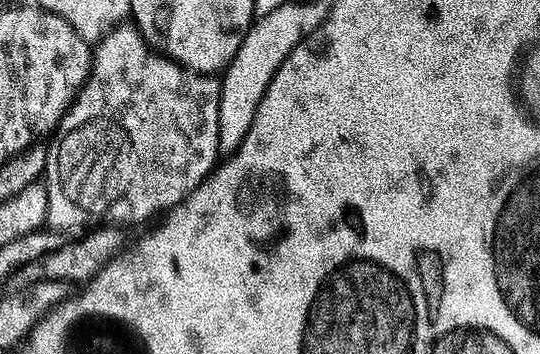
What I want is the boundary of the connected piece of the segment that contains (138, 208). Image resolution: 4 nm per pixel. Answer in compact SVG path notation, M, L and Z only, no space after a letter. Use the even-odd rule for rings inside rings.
M123 22L112 29L101 40L97 41L92 48L92 59L90 62L90 76L86 79L86 85L78 92L70 108L62 115L62 120L57 126L56 137L58 145L52 148L52 168L58 171L58 188L47 187L48 214L46 224L51 229L68 231L70 226L81 225L102 226L109 222L114 226L127 226L126 224L138 224L149 216L157 217L167 210L179 204L184 197L200 182L214 171L220 160L220 149L218 147L218 131L220 130L220 94L222 93L221 83L213 75L205 72L194 72L191 68L184 67L176 60L152 48L150 43L142 37L133 23Z

